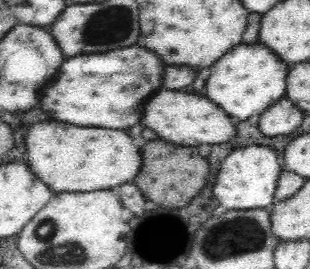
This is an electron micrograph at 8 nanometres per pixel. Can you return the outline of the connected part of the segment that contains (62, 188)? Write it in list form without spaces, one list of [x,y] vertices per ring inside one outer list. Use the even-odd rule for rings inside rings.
[[[47,121],[31,125],[25,143],[26,164],[41,182],[57,194],[116,190],[124,183],[133,182],[141,167],[141,152],[131,143],[131,137],[125,131],[73,127],[71,123]]]

